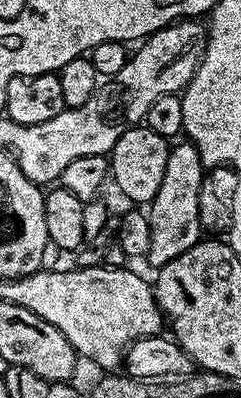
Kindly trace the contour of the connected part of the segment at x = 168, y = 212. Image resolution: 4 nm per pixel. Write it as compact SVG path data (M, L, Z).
M173 143L166 158L166 175L162 178L162 186L158 186L158 194L154 194L146 215L150 222L150 246L147 263L159 266L178 258L178 254L186 254L190 246L194 246L202 238L202 229L198 222L198 190L202 190L202 178L205 166L200 161L198 150L193 144Z

